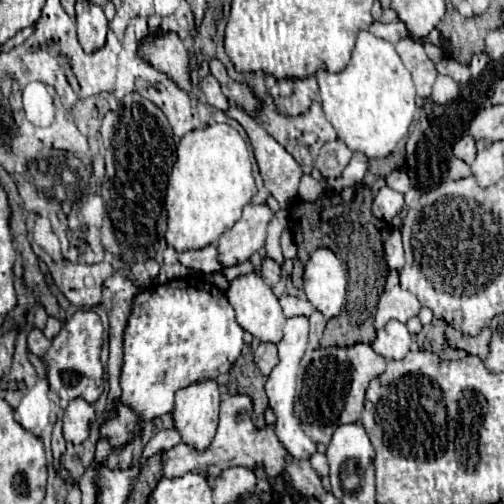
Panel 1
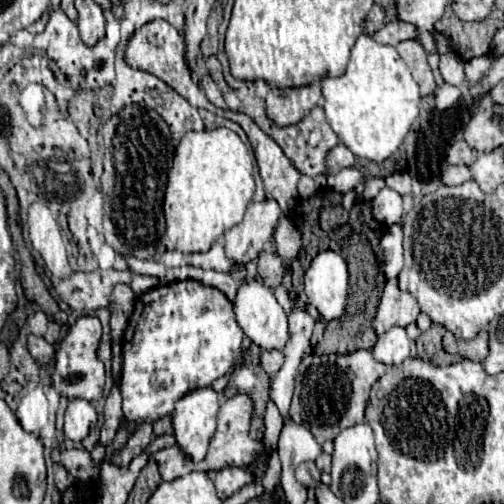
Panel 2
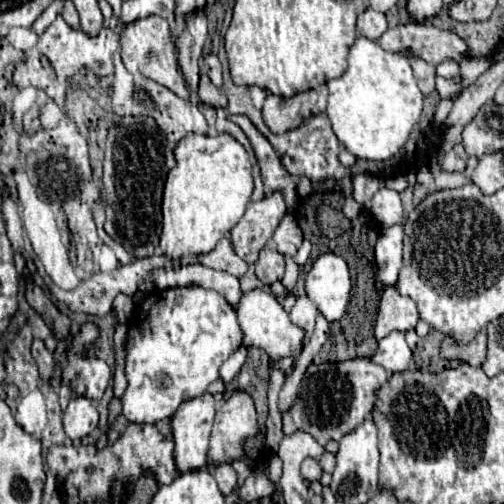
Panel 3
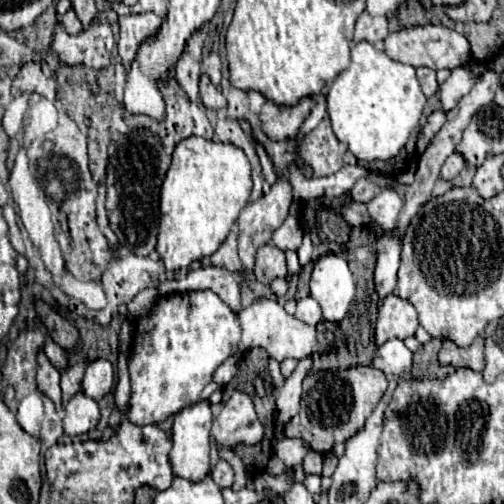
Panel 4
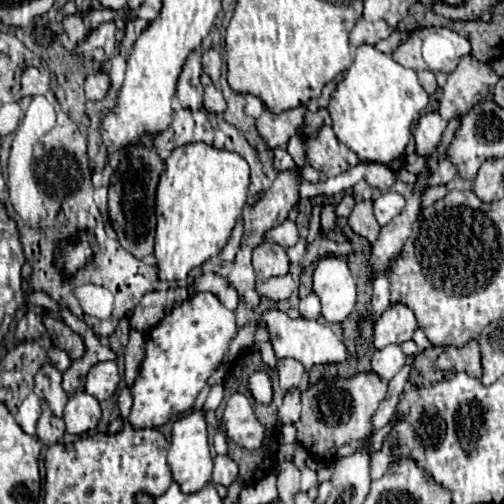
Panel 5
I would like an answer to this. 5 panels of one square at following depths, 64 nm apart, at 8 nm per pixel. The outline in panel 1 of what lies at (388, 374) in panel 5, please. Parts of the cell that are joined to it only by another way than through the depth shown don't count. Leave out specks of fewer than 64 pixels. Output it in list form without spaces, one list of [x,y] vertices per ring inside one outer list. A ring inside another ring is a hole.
[[[392,320],[382,328],[372,342],[372,348],[386,360],[402,360],[412,346],[412,336],[404,324]]]

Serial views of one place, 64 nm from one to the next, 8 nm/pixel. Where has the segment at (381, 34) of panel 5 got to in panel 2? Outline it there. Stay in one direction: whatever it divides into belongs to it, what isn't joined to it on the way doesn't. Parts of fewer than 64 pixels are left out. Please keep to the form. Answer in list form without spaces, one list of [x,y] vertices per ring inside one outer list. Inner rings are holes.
[[[374,6],[370,12],[368,12],[368,16],[364,18],[364,30],[366,30],[366,34],[370,34],[370,36],[374,36],[380,28],[384,28],[384,24],[386,24],[386,14],[384,14],[384,10],[382,8],[378,8],[378,6]]]

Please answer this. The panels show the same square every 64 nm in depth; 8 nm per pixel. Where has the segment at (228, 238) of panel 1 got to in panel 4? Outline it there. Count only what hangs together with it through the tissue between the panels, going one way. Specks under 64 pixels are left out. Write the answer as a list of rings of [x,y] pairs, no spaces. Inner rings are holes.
[[[280,178],[276,184],[272,184],[270,192],[264,194],[262,198],[258,198],[256,202],[248,204],[242,212],[240,212],[240,218],[238,218],[238,226],[240,226],[240,232],[238,232],[238,256],[246,268],[246,284],[240,284],[240,286],[250,286],[248,284],[248,276],[252,274],[252,268],[254,268],[254,254],[260,246],[264,246],[266,242],[270,242],[270,236],[272,232],[286,220],[288,216],[288,208],[294,200],[294,194],[292,194],[292,184],[288,182],[288,178]]]

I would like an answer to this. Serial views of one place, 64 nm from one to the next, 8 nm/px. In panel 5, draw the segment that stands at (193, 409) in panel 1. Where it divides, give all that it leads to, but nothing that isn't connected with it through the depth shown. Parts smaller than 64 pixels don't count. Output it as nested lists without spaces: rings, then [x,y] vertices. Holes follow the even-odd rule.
[[[192,412],[174,422],[172,438],[170,438],[170,452],[168,452],[168,464],[172,470],[172,478],[184,492],[200,492],[204,484],[210,484],[212,480],[212,456],[208,448],[208,432],[206,432],[206,420],[202,412]]]

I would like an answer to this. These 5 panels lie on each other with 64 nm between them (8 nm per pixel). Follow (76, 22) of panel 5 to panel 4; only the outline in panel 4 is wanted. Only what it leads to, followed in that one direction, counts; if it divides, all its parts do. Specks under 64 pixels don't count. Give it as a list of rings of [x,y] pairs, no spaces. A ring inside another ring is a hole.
[[[68,10],[64,16],[62,16],[62,26],[64,30],[70,34],[70,36],[78,36],[82,32],[82,22],[78,20],[78,16],[74,14],[74,10]]]

